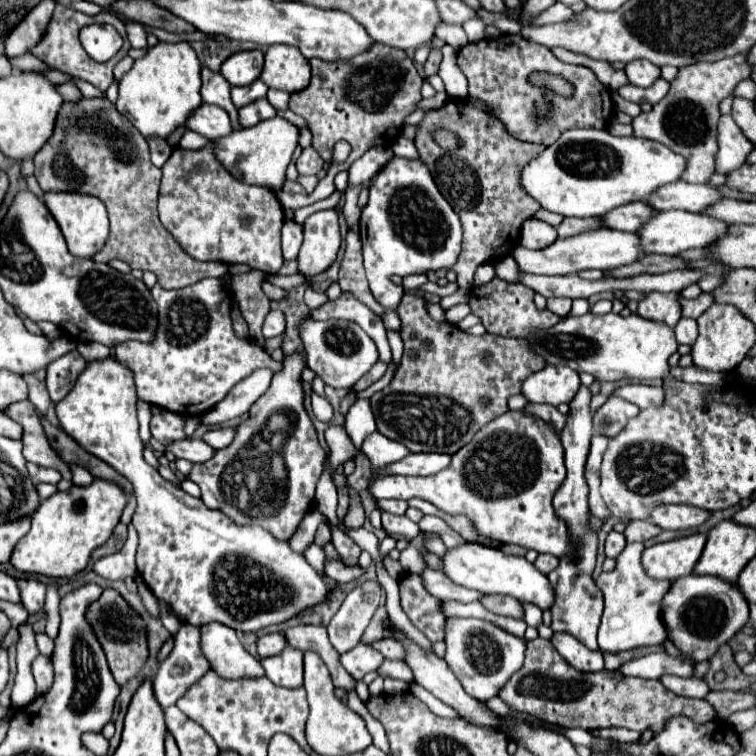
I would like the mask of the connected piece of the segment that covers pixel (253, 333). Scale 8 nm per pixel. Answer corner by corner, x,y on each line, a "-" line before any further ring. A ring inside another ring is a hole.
250,269
248,273
234,275
230,283
230,291
240,307
242,317
250,327
250,339
254,339
260,347
264,347
264,337
260,329
262,329
264,317
270,311
270,299
262,291
264,281
266,281
266,275
262,271

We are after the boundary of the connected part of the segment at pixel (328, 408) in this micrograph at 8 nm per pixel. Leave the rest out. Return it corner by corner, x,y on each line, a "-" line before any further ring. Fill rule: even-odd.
314,391
311,395
311,405
314,415
317,419
323,422
331,421
334,415
333,407
322,397
317,395

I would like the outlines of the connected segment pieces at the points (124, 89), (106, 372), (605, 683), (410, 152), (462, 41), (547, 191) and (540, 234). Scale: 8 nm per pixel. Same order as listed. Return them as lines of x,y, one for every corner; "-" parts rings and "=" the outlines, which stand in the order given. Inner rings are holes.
158,43
148,55
134,61
134,67
120,81
116,109
144,135
168,139
178,127
184,127
202,105
200,97
200,61
186,43
=
110,355
106,359
88,361
88,367
80,373
72,391
56,405
56,415
60,427
76,443
80,443
88,453
112,465
134,485
138,507
132,517
132,525
136,527
140,537
136,565
150,591
156,597
164,599
172,607
172,611
178,613
178,617
186,623
202,627
210,621
220,621
236,631
258,631
262,627
288,621
302,609
322,603
328,595
328,589
322,577
304,559
304,555
292,551
286,541
274,539
262,527
236,525
222,511
212,511
204,507
202,499
190,497
182,489
174,487
144,461
144,445
138,437
136,403
138,397
132,369
124,367
124,363
=
536,637
526,641
526,661
516,675
504,685
500,697
518,711
532,713
544,721
558,723
562,727
602,729
602,727
626,727
638,733
652,729
658,733
672,715
688,715
698,723
712,721
716,717
714,707
706,699
688,699
674,695
660,681
646,681
640,677
624,677
618,671
602,673
578,673
572,669
550,641
=
402,135
394,141
394,155
396,157
404,157
404,159
418,159
418,151
416,151
416,145
414,141
410,139
404,139
=
440,23
440,25
436,27
436,37
442,39
444,43
450,43
454,49
460,49
460,47
466,47
466,45
468,45
468,39
466,39
464,29
458,27
458,25
=
570,129
564,131
560,139
540,157
524,167
522,187
552,213
572,213
572,217
604,215
602,219
606,227
634,233
640,229
640,223
646,223
658,213
642,201
652,195
652,191
678,181
684,167
686,159
682,159
682,155
656,141
616,137
606,129
=
536,217
526,219
522,223
522,233
520,233
520,245
528,249
544,249
550,243
556,241
556,229

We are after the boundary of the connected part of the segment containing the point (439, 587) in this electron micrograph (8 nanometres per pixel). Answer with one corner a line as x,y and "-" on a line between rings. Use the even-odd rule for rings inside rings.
426,569
422,573
422,579
424,579
424,587
428,589
428,593
432,593
434,597
438,597
442,601
454,599
460,603
472,603
472,601
480,601
484,597
484,593
480,593
476,589
466,589
466,587
452,583
442,571

